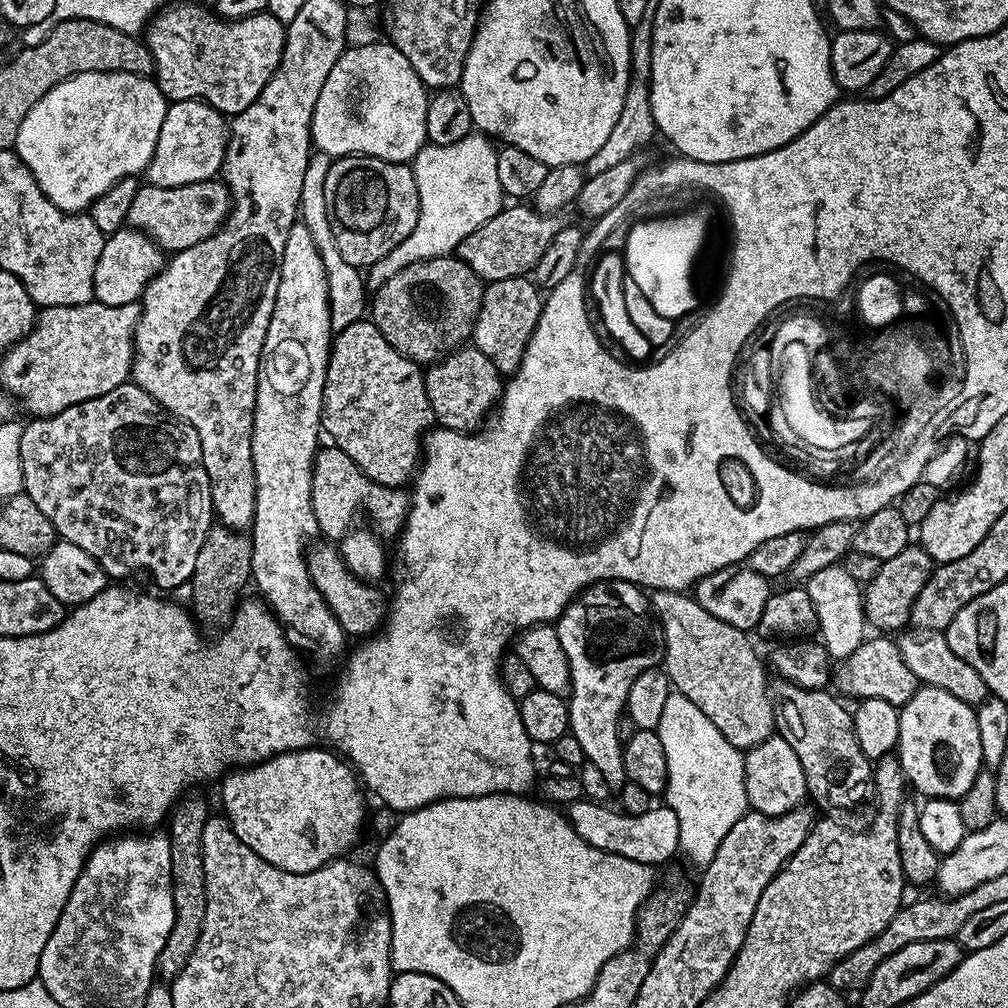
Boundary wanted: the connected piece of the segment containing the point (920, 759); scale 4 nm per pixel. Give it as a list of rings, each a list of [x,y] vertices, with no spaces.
[[[917,687],[915,694],[900,708],[900,742],[898,759],[904,771],[905,781],[921,792],[921,797],[937,800],[959,801],[972,786],[978,774],[985,767],[982,758],[982,738],[978,734],[978,718],[973,705],[954,698],[941,688]]]

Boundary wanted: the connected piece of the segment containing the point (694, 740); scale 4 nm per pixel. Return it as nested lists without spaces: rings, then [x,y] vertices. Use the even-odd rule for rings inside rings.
[[[679,694],[666,698],[658,731],[662,746],[666,746],[668,771],[668,785],[663,790],[662,800],[678,814],[680,852],[688,855],[690,863],[706,865],[714,858],[722,838],[730,834],[730,826],[749,811],[744,752],[730,746],[718,726],[714,726],[690,698]]]

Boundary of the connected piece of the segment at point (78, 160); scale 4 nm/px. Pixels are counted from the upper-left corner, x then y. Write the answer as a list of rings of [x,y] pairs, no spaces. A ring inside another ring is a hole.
[[[87,72],[78,74],[54,86],[38,101],[34,110],[26,114],[14,151],[22,163],[34,174],[42,194],[64,212],[83,213],[114,182],[127,176],[139,177],[147,173],[154,146],[158,146],[158,130],[168,113],[169,99],[156,85],[152,76],[125,72]]]

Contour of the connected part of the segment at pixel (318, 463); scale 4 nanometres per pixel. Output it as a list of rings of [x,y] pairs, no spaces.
[[[335,446],[321,447],[312,463],[312,485],[310,486],[310,502],[314,506],[314,518],[321,537],[338,542],[353,531],[356,515],[364,511],[372,519],[371,527],[381,537],[399,537],[404,519],[408,517],[410,496],[403,487],[387,488],[375,484],[365,472],[342,449]]]

